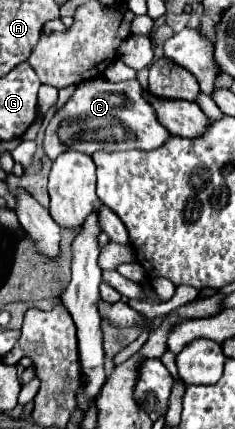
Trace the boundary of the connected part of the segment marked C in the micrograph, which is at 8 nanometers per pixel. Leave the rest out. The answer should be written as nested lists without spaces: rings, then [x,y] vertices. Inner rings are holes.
[[[105,79],[83,81],[71,95],[71,99],[51,117],[43,149],[51,161],[65,151],[79,151],[93,155],[95,151],[153,151],[165,145],[171,133],[159,123],[155,109],[145,99],[137,79],[111,83]]]

